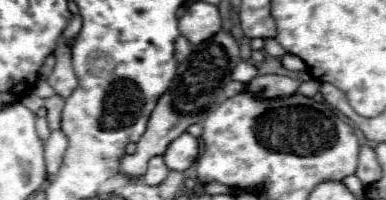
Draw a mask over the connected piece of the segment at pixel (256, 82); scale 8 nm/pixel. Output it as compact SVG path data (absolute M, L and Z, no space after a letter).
M260 75L252 79L246 89L256 93L258 97L282 97L282 95L292 95L296 93L300 81L286 77L286 75Z

